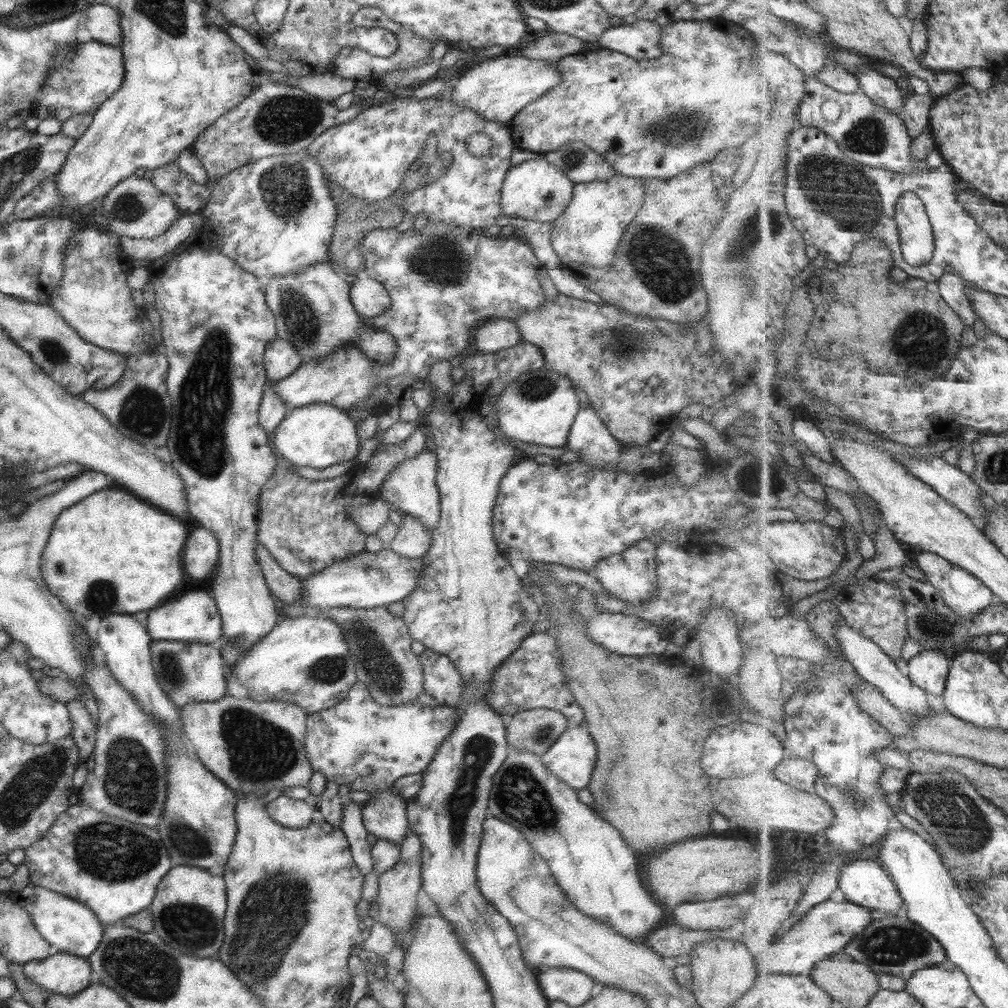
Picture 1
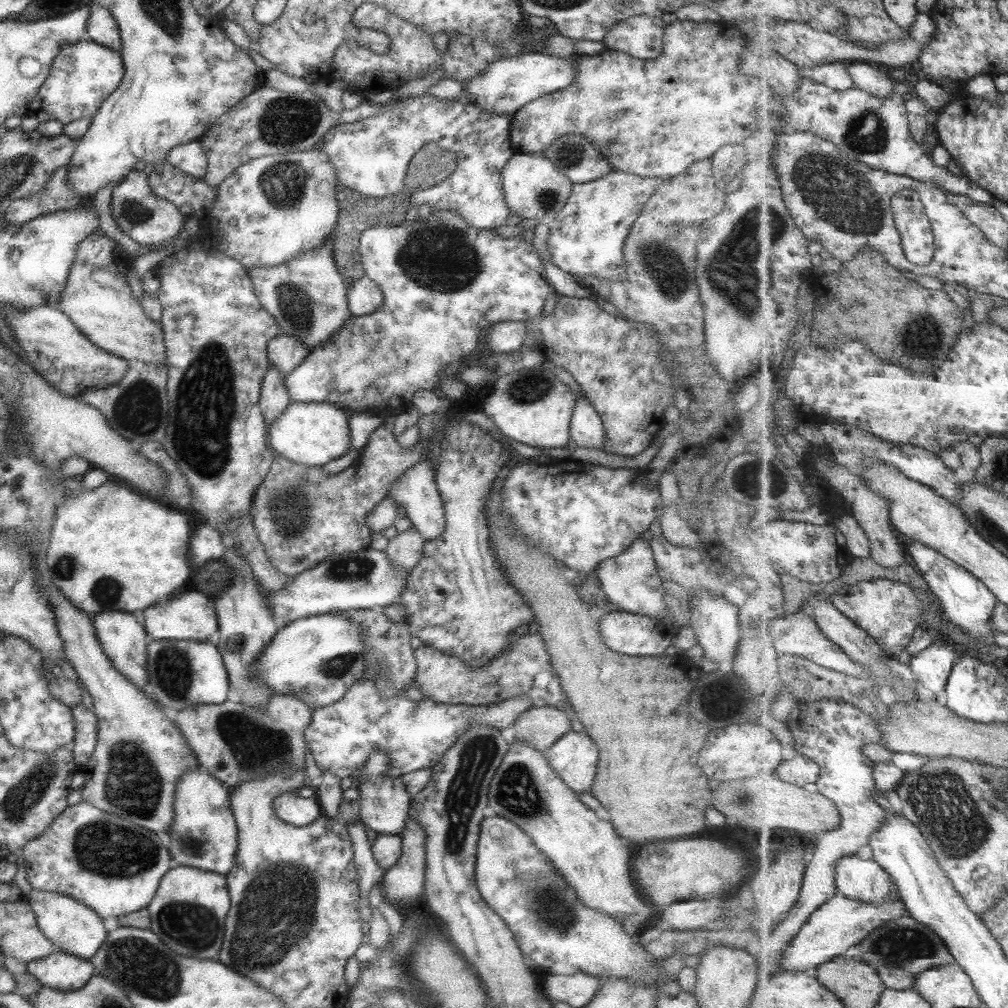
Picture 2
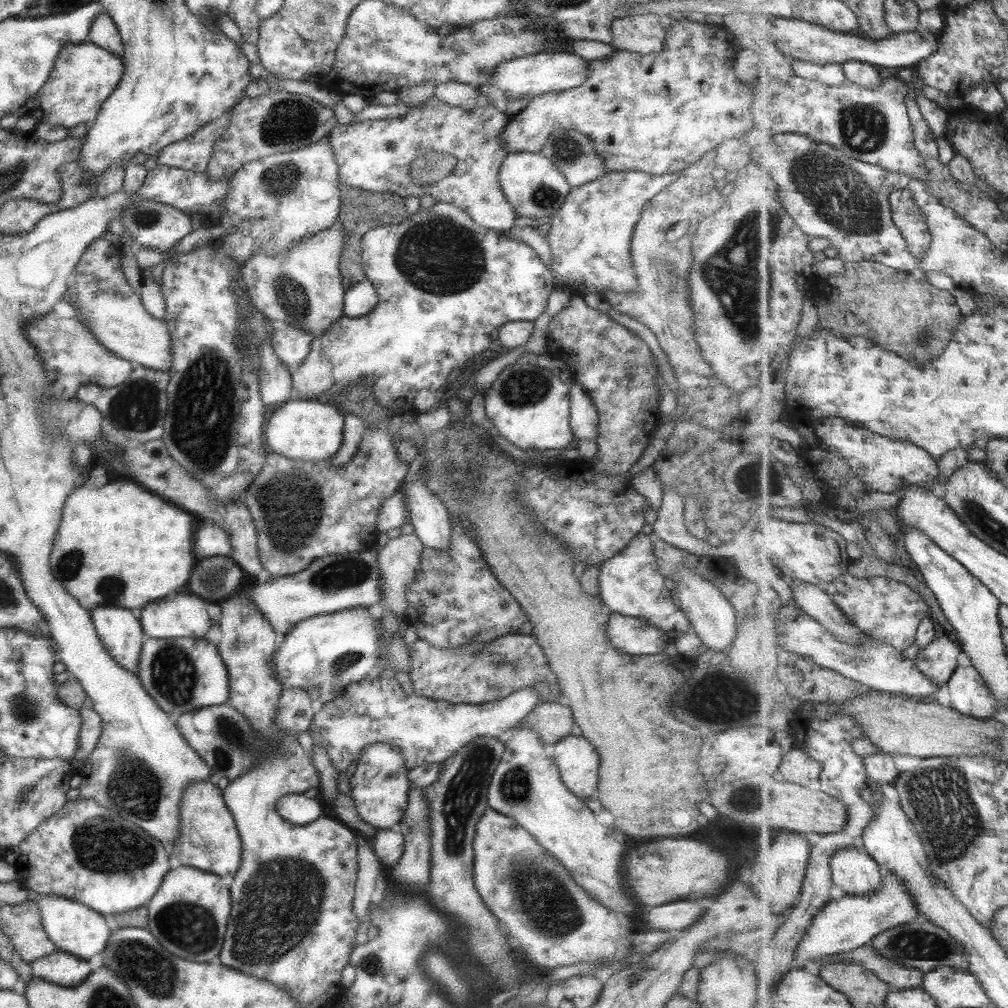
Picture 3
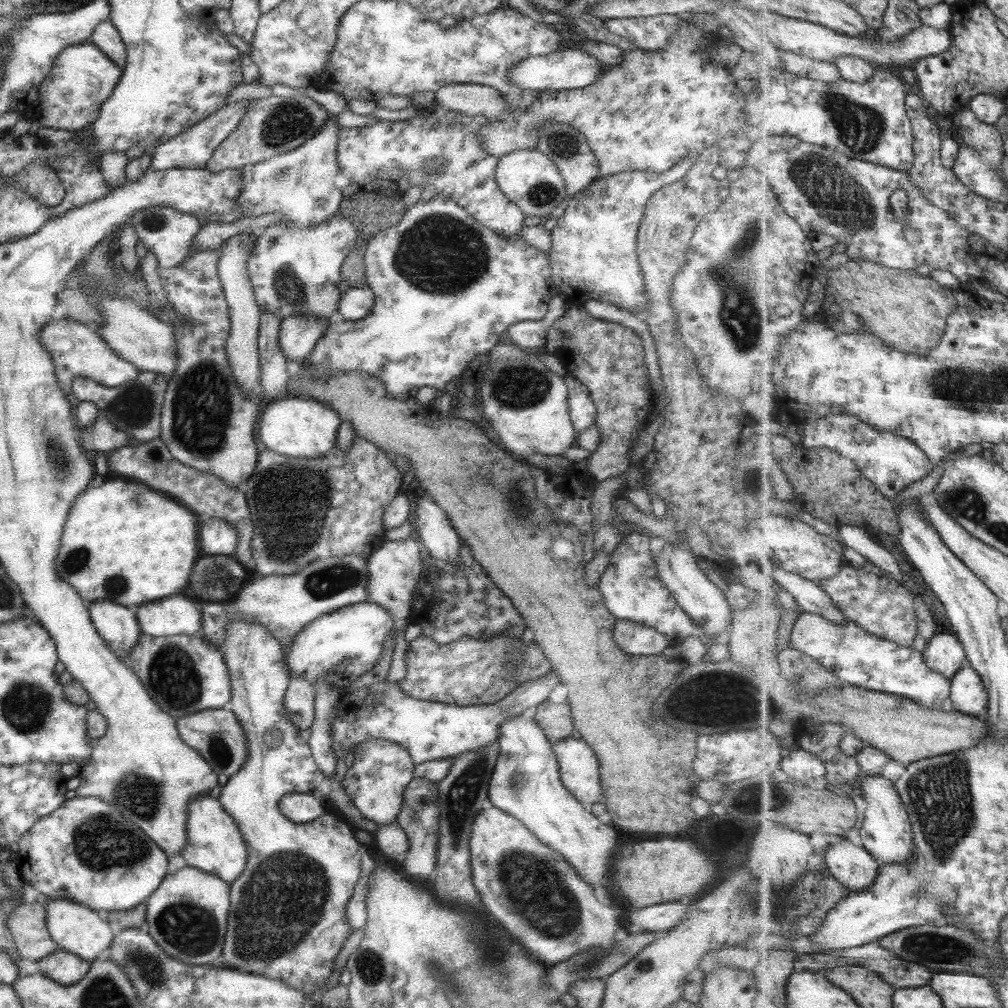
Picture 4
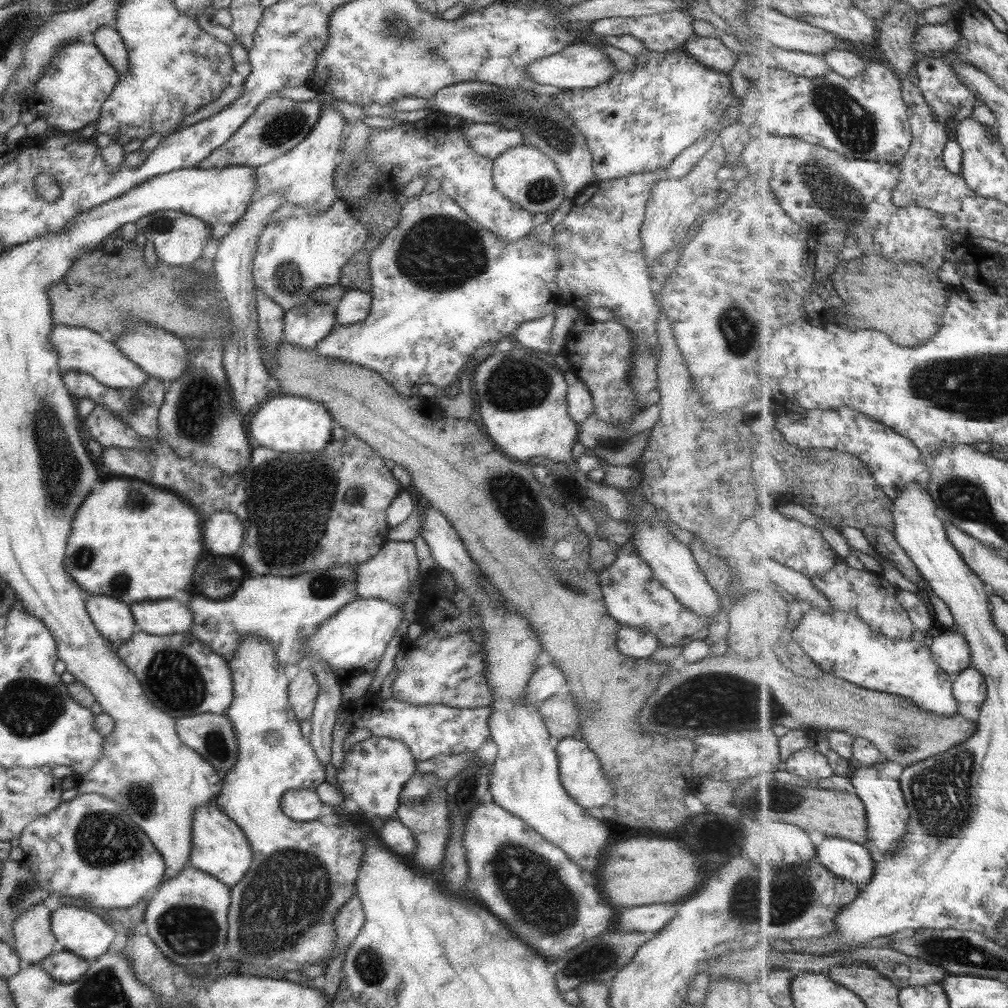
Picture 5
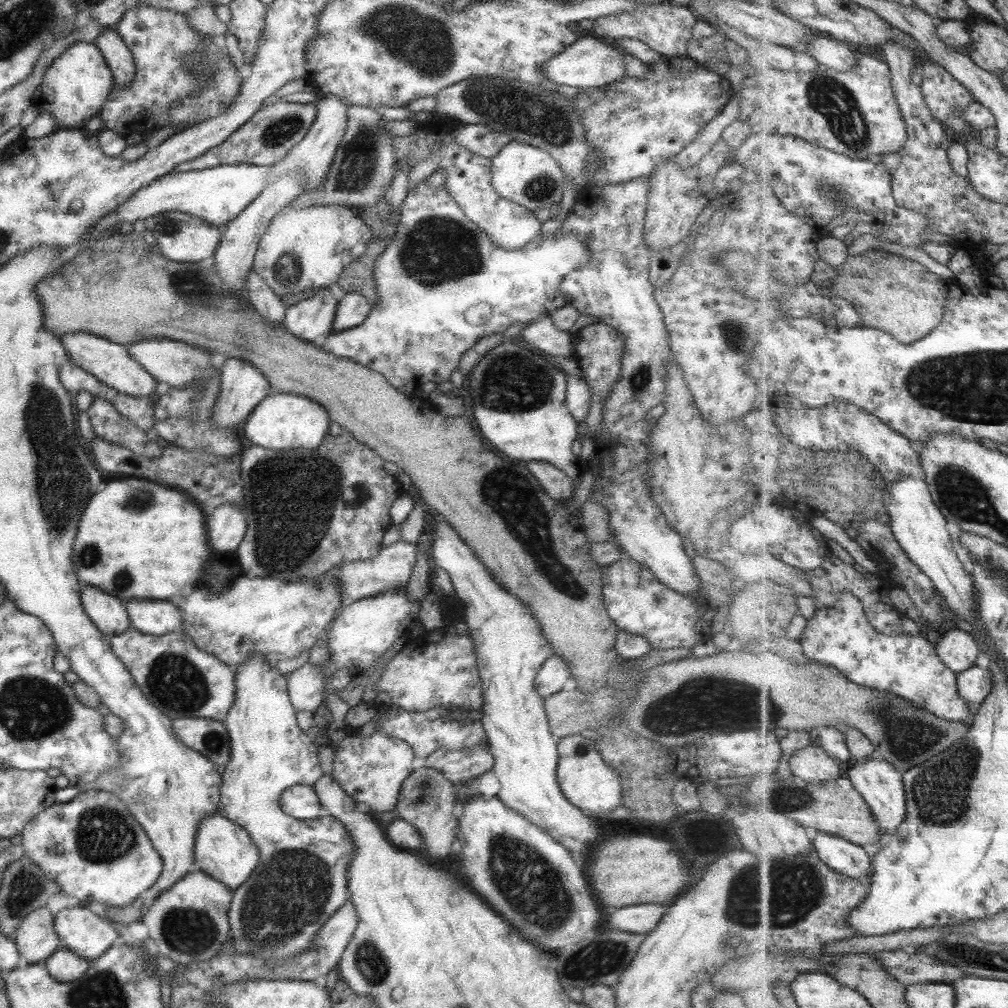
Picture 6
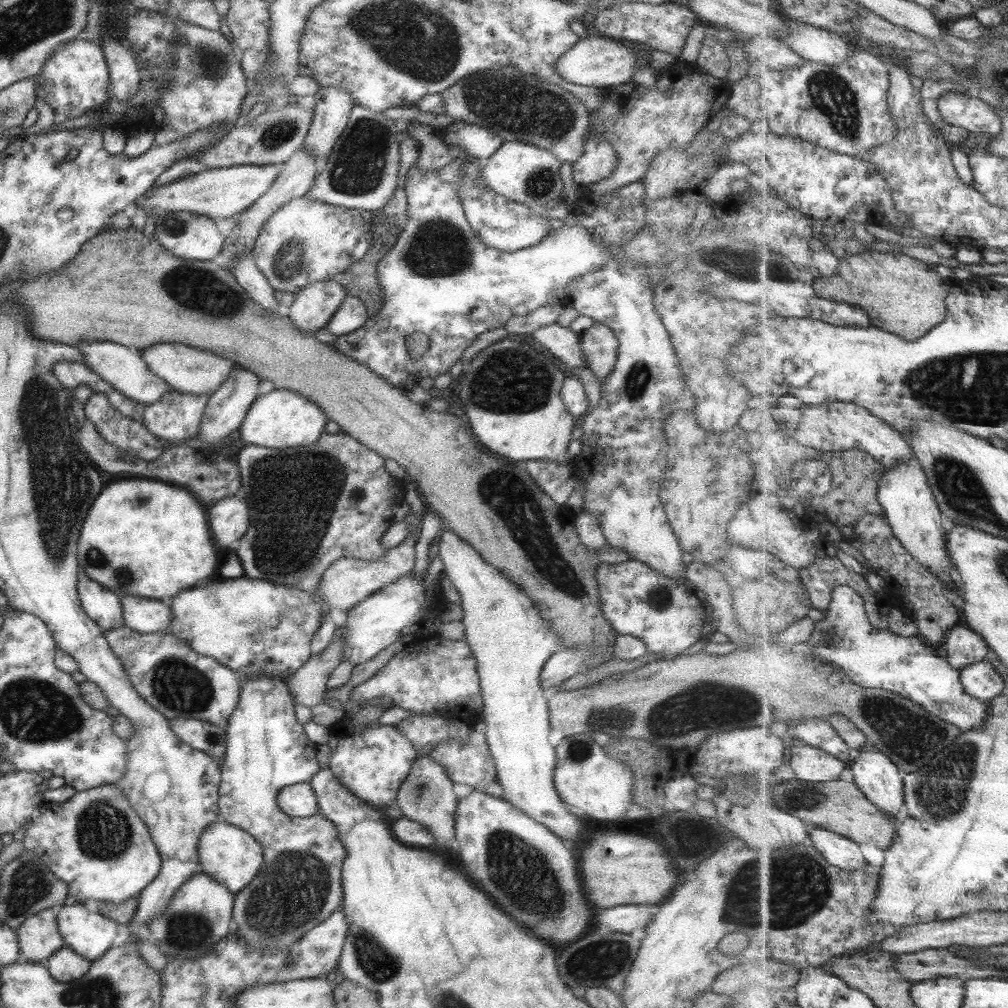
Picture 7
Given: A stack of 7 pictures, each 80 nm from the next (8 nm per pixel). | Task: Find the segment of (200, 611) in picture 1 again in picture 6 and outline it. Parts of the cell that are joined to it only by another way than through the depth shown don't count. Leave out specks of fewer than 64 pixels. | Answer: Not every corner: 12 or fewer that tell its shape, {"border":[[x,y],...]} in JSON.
{"border":[[130,599],[131,628],[161,636],[182,628],[175,600]]}

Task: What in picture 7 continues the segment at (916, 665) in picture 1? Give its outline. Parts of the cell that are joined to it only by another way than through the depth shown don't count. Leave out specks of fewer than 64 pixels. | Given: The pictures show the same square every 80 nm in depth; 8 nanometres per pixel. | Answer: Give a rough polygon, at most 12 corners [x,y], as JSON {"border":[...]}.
{"border":[[963,622],[948,632],[942,653],[960,671],[991,648]]}

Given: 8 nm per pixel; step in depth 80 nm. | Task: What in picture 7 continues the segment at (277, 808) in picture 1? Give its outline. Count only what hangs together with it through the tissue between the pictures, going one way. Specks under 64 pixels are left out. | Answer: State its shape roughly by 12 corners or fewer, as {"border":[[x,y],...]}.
{"border":[[308,783],[281,788],[275,800],[291,818],[317,817]]}

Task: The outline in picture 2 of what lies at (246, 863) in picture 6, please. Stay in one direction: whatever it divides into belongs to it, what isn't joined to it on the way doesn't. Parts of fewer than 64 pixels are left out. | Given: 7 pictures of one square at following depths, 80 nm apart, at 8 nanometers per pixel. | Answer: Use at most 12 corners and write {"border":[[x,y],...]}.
{"border":[[199,768],[173,792],[177,866],[225,875],[237,828],[229,789]]}

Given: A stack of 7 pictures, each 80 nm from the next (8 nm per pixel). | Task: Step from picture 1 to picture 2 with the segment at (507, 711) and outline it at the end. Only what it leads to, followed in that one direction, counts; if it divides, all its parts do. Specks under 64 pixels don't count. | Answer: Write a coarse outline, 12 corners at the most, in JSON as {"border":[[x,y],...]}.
{"border":[[537,633],[479,668],[425,644],[413,683],[433,702],[524,696],[575,717]]}

